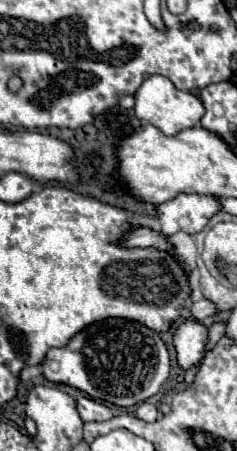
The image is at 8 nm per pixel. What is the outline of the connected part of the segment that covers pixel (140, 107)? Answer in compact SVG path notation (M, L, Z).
M150 76L144 80L144 84L140 86L140 90L136 92L134 96L136 100L136 106L134 106L134 112L136 116L146 122L146 124L152 124L156 126L158 130L162 130L166 136L174 136L178 134L180 130L188 130L188 128L194 128L200 118L204 116L204 104L200 102L198 96L194 96L192 92L182 92L178 90L168 78L164 76Z

